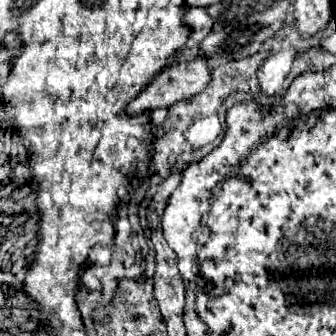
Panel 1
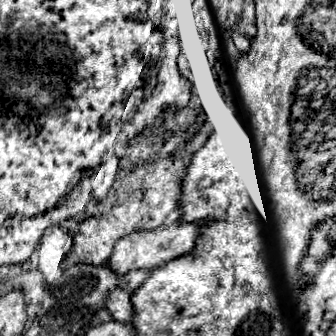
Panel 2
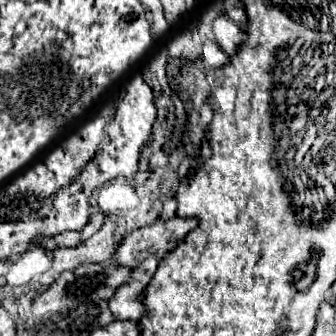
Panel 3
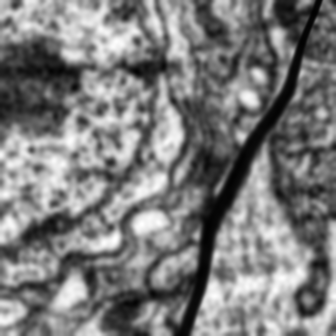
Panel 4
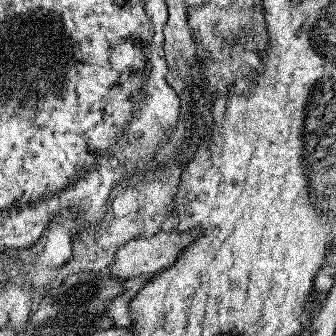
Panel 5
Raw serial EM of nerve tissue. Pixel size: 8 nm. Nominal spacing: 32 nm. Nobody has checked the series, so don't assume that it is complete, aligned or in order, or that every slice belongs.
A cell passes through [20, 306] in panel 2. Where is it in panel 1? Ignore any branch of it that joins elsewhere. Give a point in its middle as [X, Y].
[311, 12]

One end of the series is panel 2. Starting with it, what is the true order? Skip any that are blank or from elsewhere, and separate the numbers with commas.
2, 5, 1, 4, 3

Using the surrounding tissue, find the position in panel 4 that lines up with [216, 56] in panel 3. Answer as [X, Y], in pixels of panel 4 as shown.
[254, 105]

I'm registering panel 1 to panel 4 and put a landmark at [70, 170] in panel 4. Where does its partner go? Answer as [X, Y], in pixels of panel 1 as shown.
[274, 182]

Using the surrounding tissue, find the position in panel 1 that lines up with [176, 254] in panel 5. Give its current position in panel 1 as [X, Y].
[152, 83]

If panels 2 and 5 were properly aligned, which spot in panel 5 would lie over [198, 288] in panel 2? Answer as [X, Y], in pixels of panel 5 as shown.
[176, 304]

